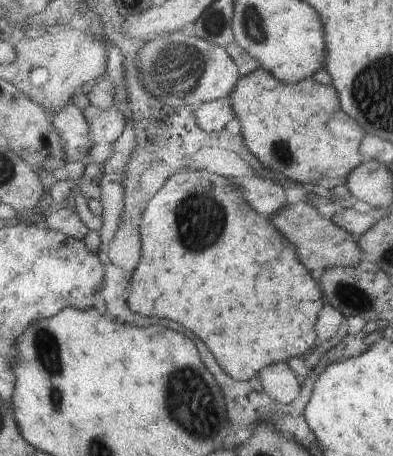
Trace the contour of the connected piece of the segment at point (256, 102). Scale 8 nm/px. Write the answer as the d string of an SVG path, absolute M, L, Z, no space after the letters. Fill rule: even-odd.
M263 67L242 77L229 97L235 116L241 125L241 134L247 148L267 168L282 173L294 180L298 186L312 183L323 186L327 190L346 186L351 172L364 163L362 142L365 139L365 130L357 120L353 120L347 112L343 112L339 102L339 92L333 86L333 84L319 84L311 77L288 85L277 80Z

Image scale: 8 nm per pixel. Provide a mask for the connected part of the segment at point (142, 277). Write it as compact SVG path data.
M191 166L181 169L173 174L167 184L147 202L144 212L143 222L141 222L142 257L137 270L133 273L130 292L128 293L129 308L140 315L149 318L169 318L185 328L193 330L215 354L219 360L221 368L238 381L248 381L258 379L260 372L271 365L288 362L291 358L304 356L313 348L318 340L316 325L318 324L320 313L327 300L323 294L322 286L313 279L307 266L299 260L299 250L289 242L288 237L281 234L267 215L258 213L245 200L243 192L231 182L230 178L219 176L207 171L193 170Z

